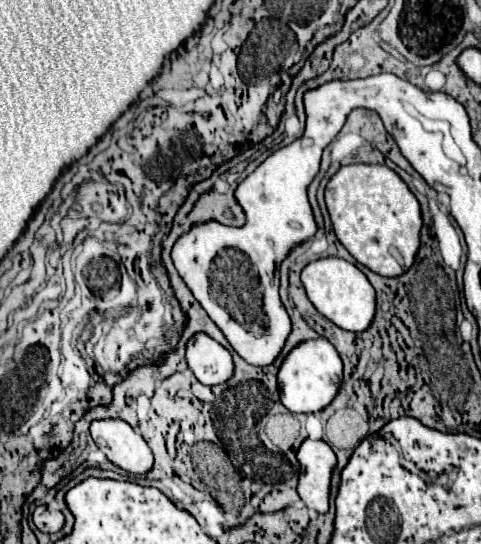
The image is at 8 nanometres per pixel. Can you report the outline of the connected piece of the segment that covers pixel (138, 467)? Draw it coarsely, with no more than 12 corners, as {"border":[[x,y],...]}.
{"border":[[124,420],[90,424],[110,462],[132,474],[152,468],[146,440]]}

